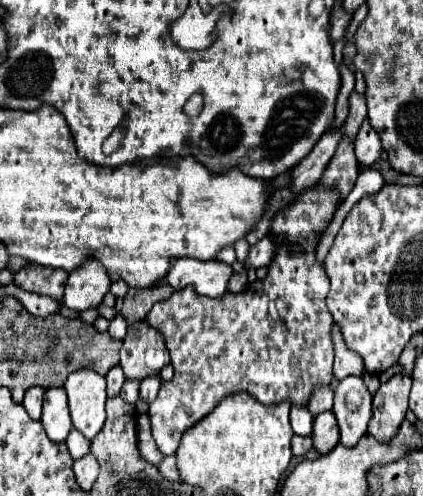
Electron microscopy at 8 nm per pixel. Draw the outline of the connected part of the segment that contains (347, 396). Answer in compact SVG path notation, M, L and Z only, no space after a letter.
M346 376L336 386L334 414L340 426L340 442L344 446L356 446L366 434L372 418L372 394L368 392L362 378Z

